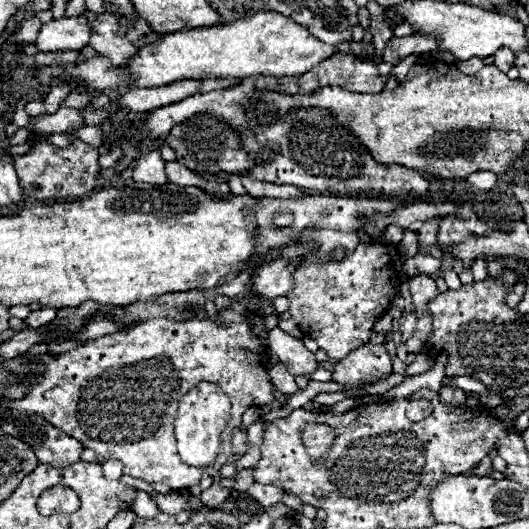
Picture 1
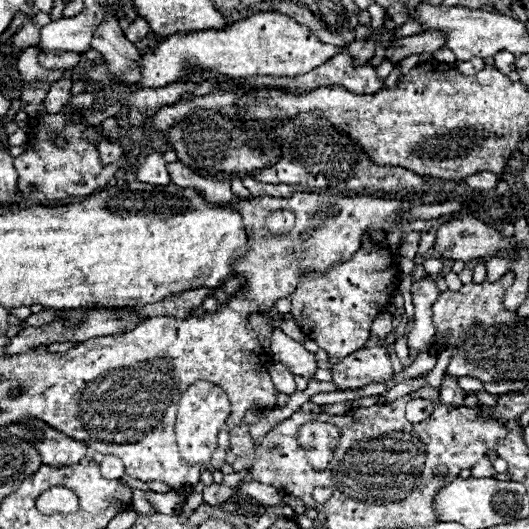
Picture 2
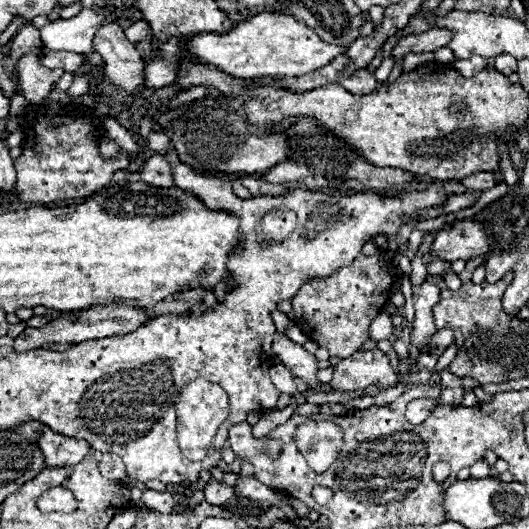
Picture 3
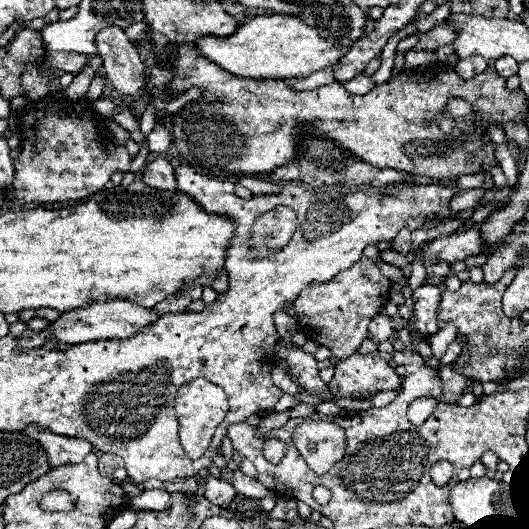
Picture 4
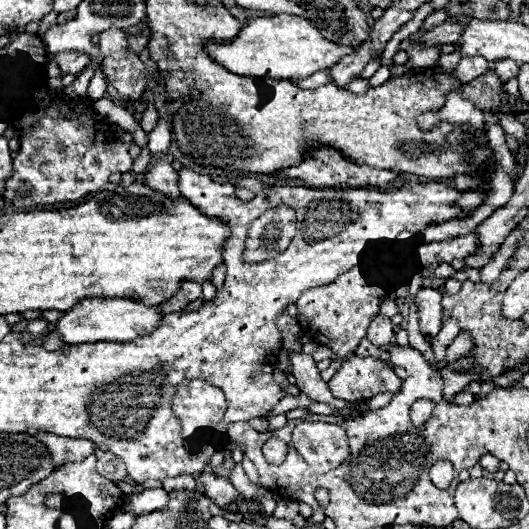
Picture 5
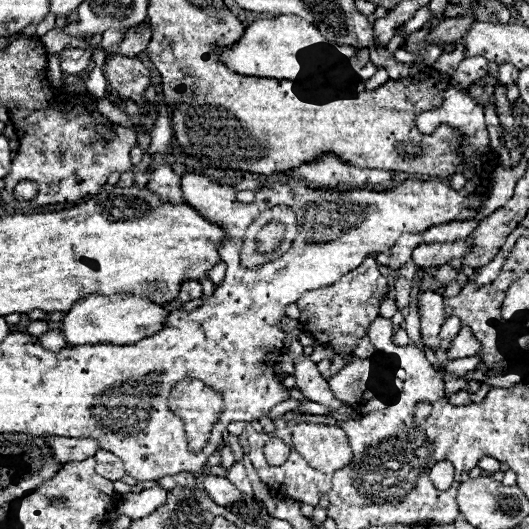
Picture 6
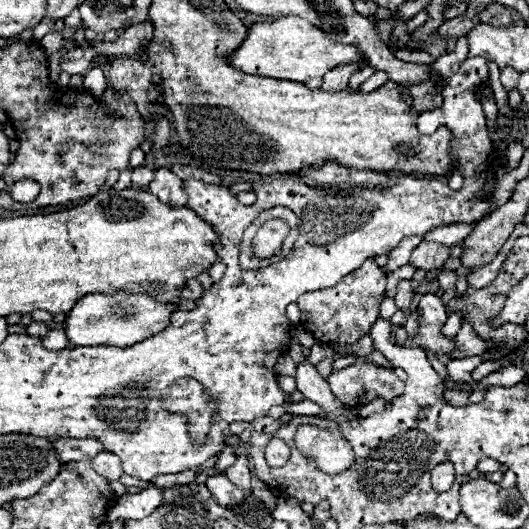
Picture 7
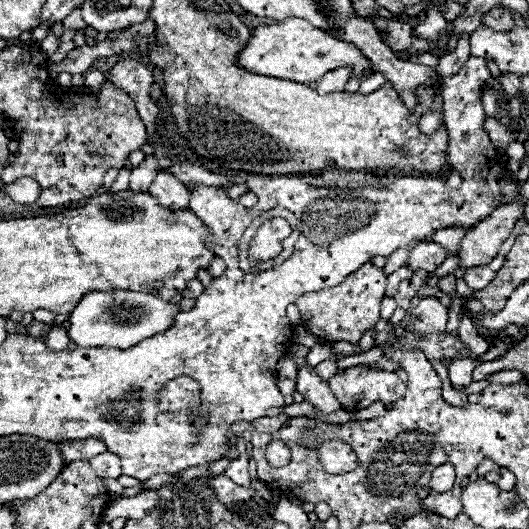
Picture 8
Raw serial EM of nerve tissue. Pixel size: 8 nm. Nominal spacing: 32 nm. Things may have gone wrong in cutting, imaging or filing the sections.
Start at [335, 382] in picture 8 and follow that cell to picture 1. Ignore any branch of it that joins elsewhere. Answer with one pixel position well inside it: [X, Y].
[368, 362]

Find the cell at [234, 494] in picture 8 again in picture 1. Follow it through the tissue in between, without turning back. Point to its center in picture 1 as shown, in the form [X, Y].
[216, 495]

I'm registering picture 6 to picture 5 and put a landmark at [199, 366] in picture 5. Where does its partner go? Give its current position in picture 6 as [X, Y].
[199, 366]

